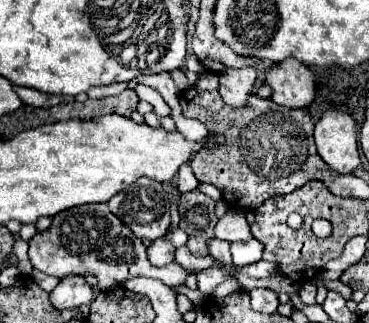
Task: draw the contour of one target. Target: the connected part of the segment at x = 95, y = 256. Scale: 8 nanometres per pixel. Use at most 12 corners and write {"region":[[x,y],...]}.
{"region":[[105,203],[57,213],[29,241],[33,269],[95,275],[101,291],[139,275],[183,285],[153,267]]}

